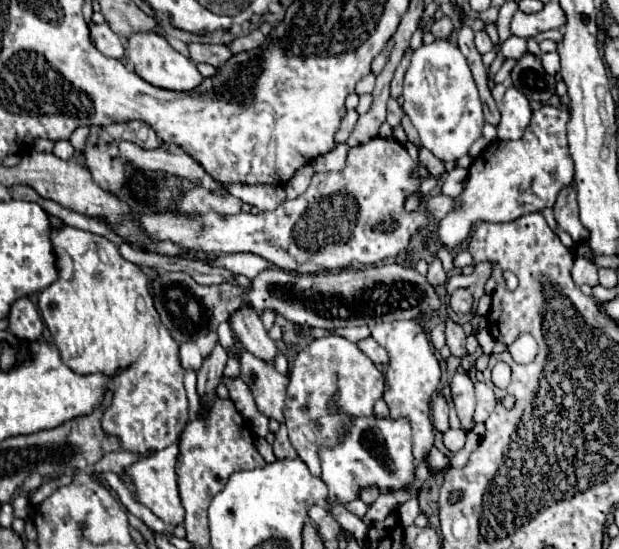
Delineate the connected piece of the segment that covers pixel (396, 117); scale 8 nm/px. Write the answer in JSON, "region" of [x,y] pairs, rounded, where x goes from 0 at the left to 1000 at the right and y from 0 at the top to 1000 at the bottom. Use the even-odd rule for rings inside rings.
{"region":[[[630,180],[630,184],[627,184],[627,224],[630,224],[633,231],[643,231],[643,228],[649,224],[649,213],[653,213],[649,195],[646,195],[637,180]]]}

